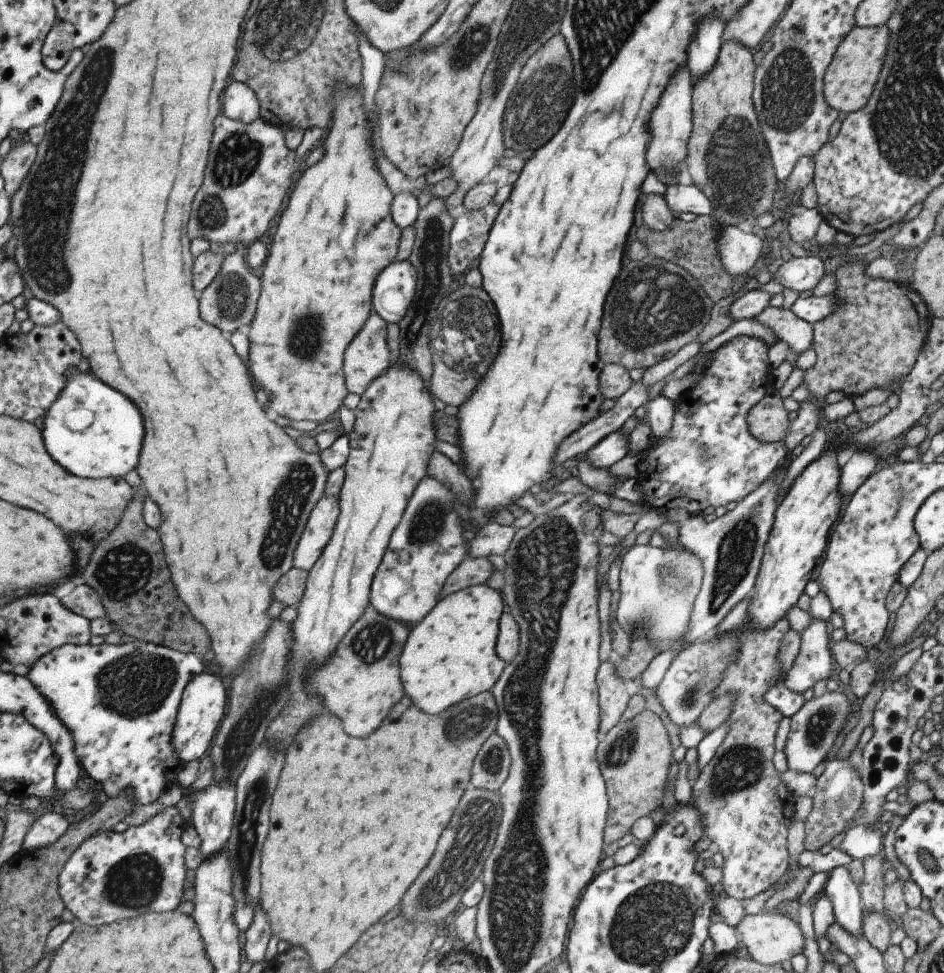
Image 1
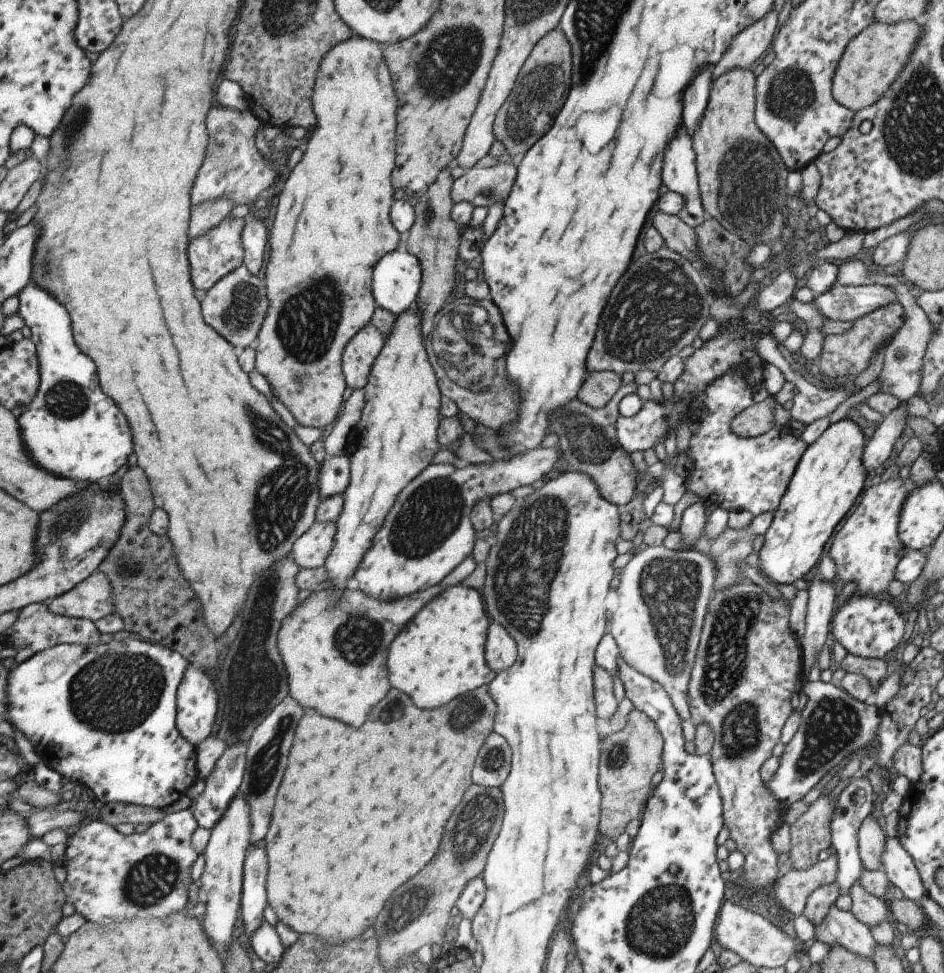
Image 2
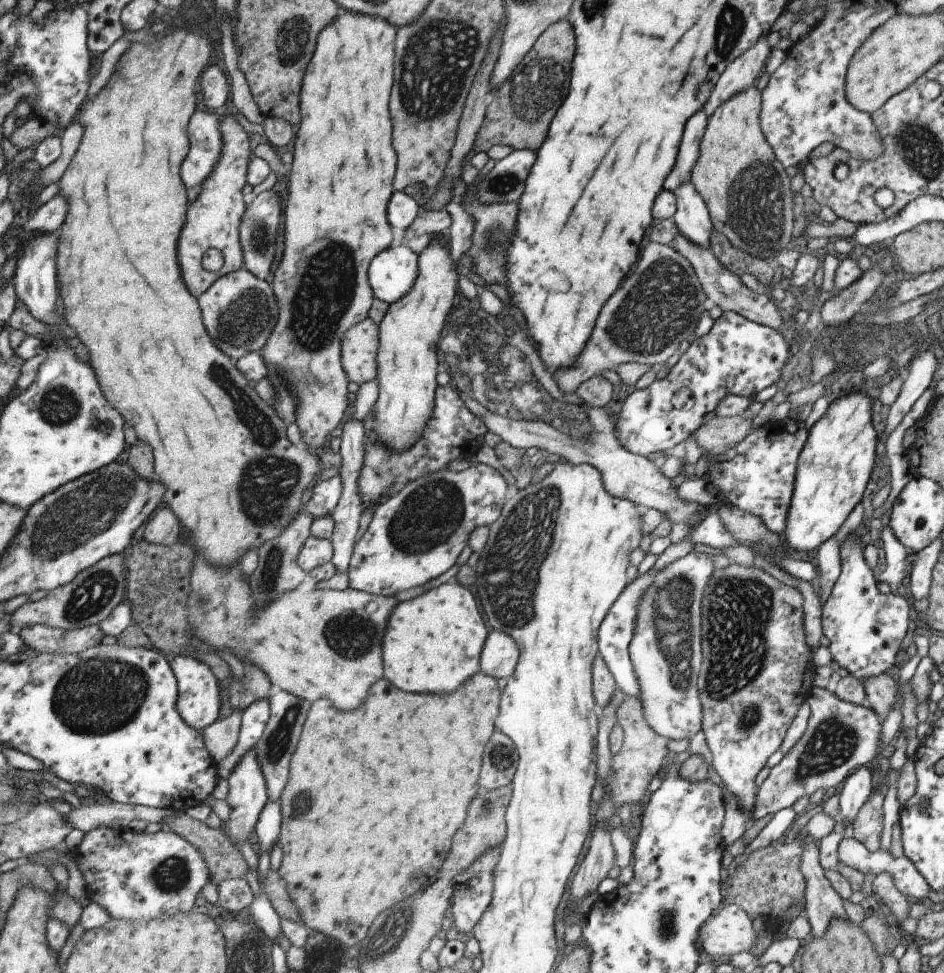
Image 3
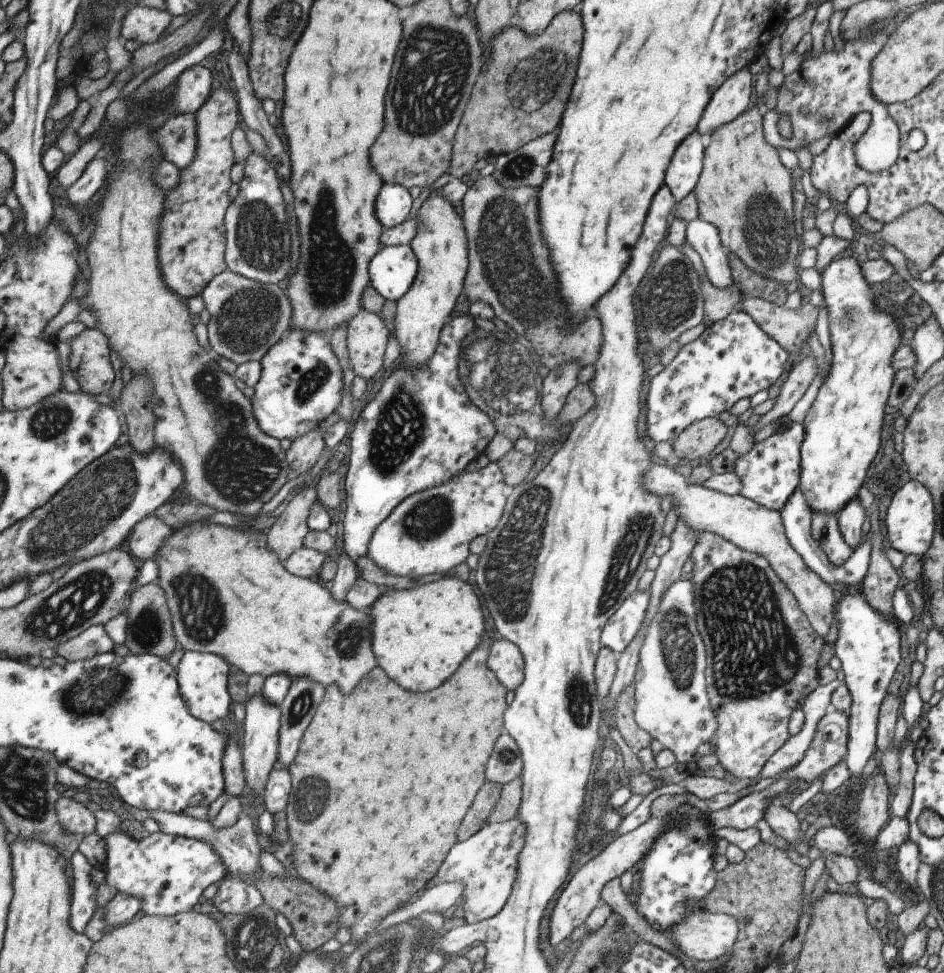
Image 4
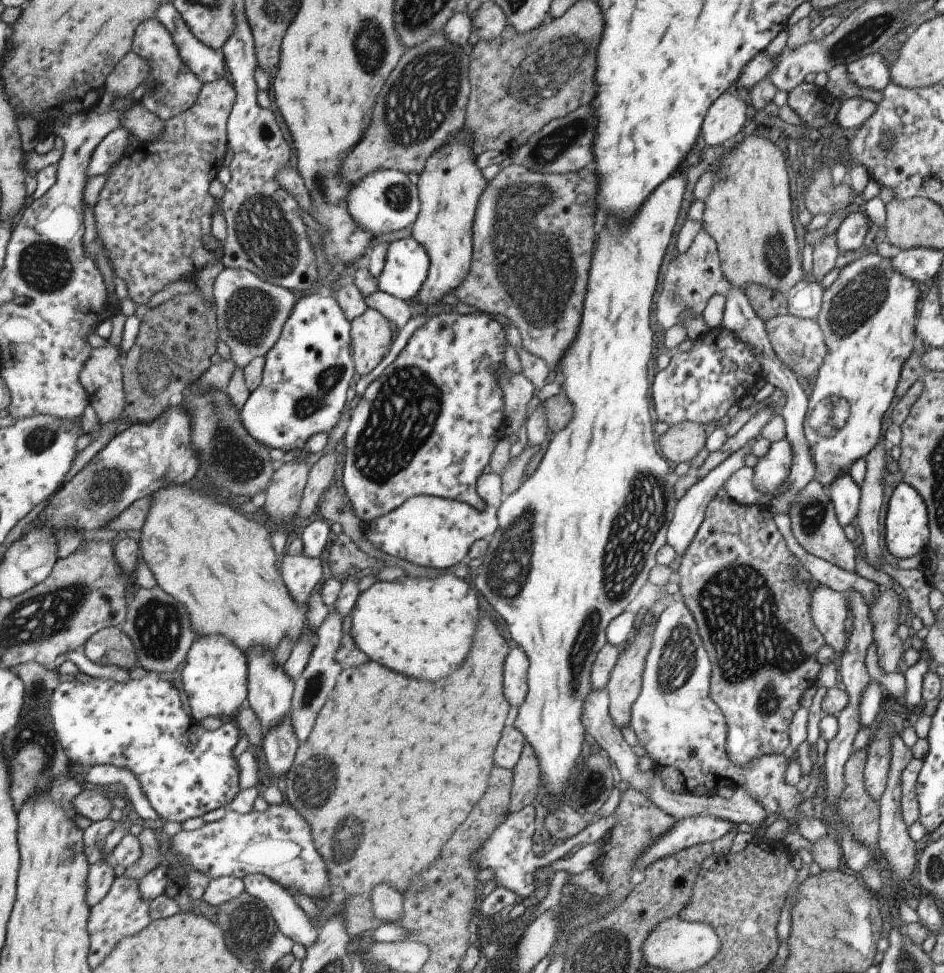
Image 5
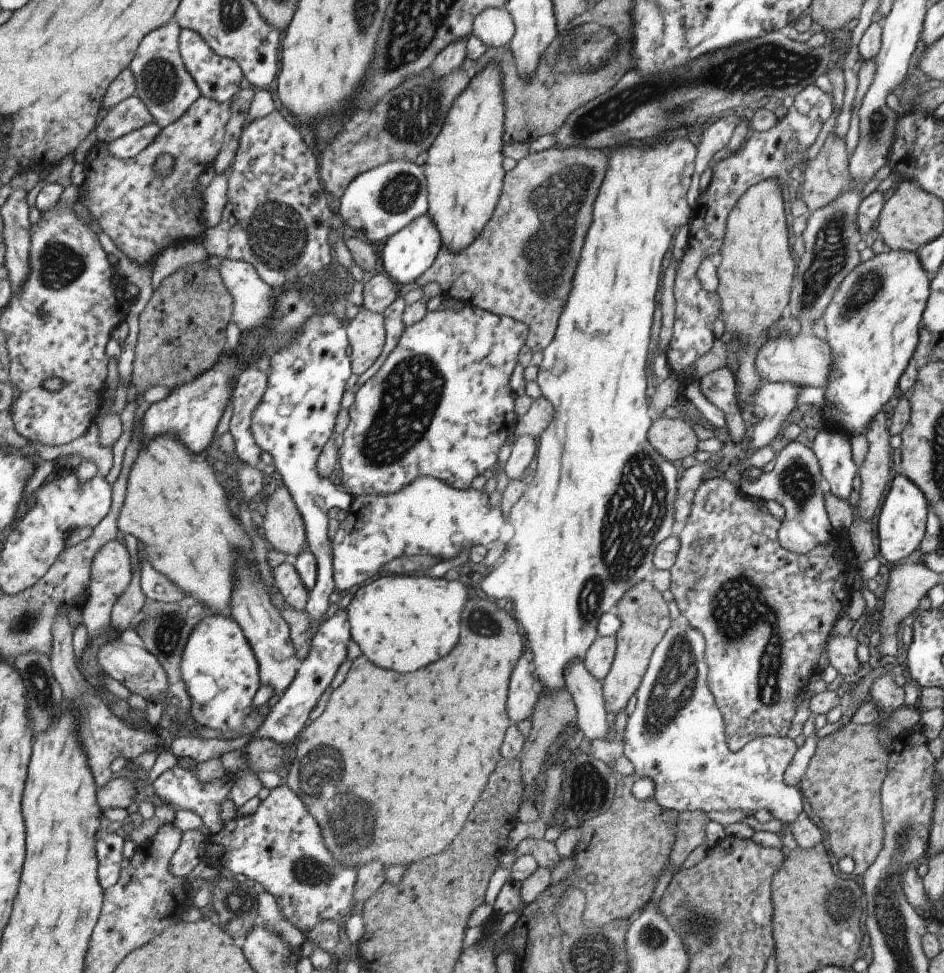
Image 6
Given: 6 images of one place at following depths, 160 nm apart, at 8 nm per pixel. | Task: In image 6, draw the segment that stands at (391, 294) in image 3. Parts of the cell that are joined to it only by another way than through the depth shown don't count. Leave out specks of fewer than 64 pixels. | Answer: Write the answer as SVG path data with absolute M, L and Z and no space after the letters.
M425 212L417 216L417 218L414 218L414 221L407 223L405 227L394 232L383 243L377 246L377 251L380 255L378 268L383 270L395 285L412 284L417 276L433 262L439 249L439 231Z

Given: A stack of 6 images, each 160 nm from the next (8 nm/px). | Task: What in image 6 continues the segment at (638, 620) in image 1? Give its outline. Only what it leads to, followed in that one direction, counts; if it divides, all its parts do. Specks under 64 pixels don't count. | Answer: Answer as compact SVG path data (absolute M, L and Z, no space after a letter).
M670 626L669 630L664 632L661 640L657 643L657 646L652 650L647 668L643 673L639 686L636 688L636 702L633 708L633 712L629 714L626 725L623 728L622 743L623 754L631 762L634 776L645 777L651 780L652 786L652 799L662 808L677 811L678 813L683 811L703 811L708 813L709 811L721 811L722 813L727 811L741 811L741 812L753 812L759 809L770 810L775 819L781 822L788 822L796 819L796 816L802 811L801 809L801 794L798 792L798 788L793 786L787 786L783 782L783 772L785 768L789 766L793 754L797 752L797 746L787 736L773 736L765 735L754 738L746 742L739 750L731 752L726 747L724 741L724 722L720 712L714 703L714 698L706 685L706 664L703 660L704 651L704 638L694 628L687 626Z

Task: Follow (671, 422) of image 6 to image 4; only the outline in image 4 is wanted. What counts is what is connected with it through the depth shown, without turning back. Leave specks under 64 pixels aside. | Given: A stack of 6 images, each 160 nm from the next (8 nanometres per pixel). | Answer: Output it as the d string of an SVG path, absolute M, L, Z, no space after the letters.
M717 417L692 422L671 442L672 452L679 460L705 460L720 440L723 440L726 428Z

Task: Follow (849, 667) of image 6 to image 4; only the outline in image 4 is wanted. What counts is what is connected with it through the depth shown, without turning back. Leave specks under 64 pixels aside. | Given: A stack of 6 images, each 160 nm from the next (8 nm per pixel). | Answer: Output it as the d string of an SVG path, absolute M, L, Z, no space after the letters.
M656 463L652 464L644 475L641 486L642 489L659 495L660 500L669 494L672 505L677 504L678 517L698 533L712 532L743 550L762 556L780 581L791 591L811 628L820 637L829 632L829 624L834 620L838 595L818 574L803 563L802 558L791 548L777 511L769 510L740 494L731 496L703 486L689 485L675 469Z

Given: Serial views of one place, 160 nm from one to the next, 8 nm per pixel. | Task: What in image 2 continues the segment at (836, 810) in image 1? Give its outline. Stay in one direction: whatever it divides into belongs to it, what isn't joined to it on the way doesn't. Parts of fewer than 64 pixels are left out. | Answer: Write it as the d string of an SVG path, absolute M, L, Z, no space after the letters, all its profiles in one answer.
M818 796L794 823L789 824L790 848L788 857L796 871L809 870L817 862L817 853L830 844L829 823L834 802L827 796Z

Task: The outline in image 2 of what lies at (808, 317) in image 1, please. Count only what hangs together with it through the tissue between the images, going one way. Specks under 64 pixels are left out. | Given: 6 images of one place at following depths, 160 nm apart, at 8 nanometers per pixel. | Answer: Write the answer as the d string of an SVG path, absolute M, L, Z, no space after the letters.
M837 285L813 298L818 311L829 321L851 321L897 301L892 288L885 285Z

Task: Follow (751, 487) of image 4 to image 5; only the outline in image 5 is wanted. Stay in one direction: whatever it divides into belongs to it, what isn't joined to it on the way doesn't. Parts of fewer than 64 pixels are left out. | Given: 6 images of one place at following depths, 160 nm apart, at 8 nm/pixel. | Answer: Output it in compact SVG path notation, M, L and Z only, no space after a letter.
M781 439L777 442L772 442L767 453L757 458L757 464L752 469L754 470L752 476L752 483L759 492L770 493L773 492L782 482L787 478L790 471L790 464L792 461L792 448L787 439Z

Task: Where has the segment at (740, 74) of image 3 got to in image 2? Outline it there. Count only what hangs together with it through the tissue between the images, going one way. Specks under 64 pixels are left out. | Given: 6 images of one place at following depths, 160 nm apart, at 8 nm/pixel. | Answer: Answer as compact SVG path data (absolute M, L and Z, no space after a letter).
M771 10L732 38L723 56L712 66L713 80L731 69L752 70L770 49L777 28L777 14Z

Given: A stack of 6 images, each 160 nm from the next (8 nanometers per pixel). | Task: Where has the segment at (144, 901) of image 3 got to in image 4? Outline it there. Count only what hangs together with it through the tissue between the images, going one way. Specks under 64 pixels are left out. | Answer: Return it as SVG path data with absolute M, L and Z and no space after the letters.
M160 830L140 840L134 840L129 834L119 831L108 836L105 842L107 854L100 868L104 870L107 882L116 888L117 894L124 892L139 897L143 901L142 910L147 915L173 916L191 911L203 896L205 888L209 888L215 882L221 882L230 875L218 850L207 841L172 835Z

